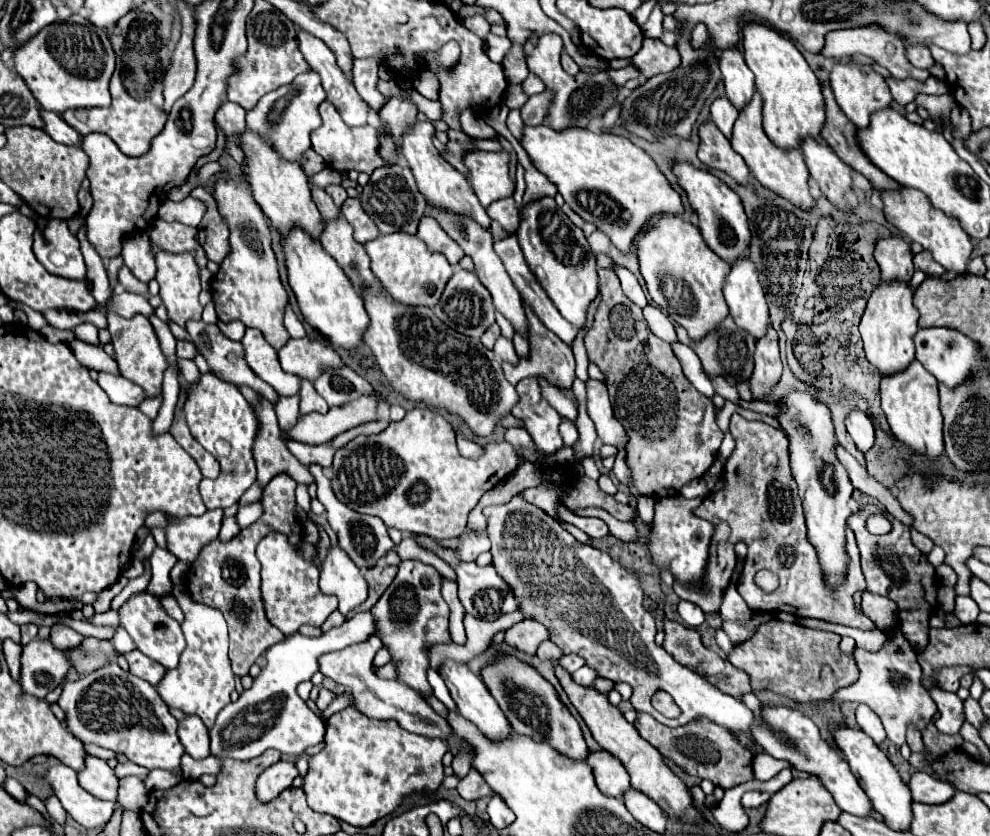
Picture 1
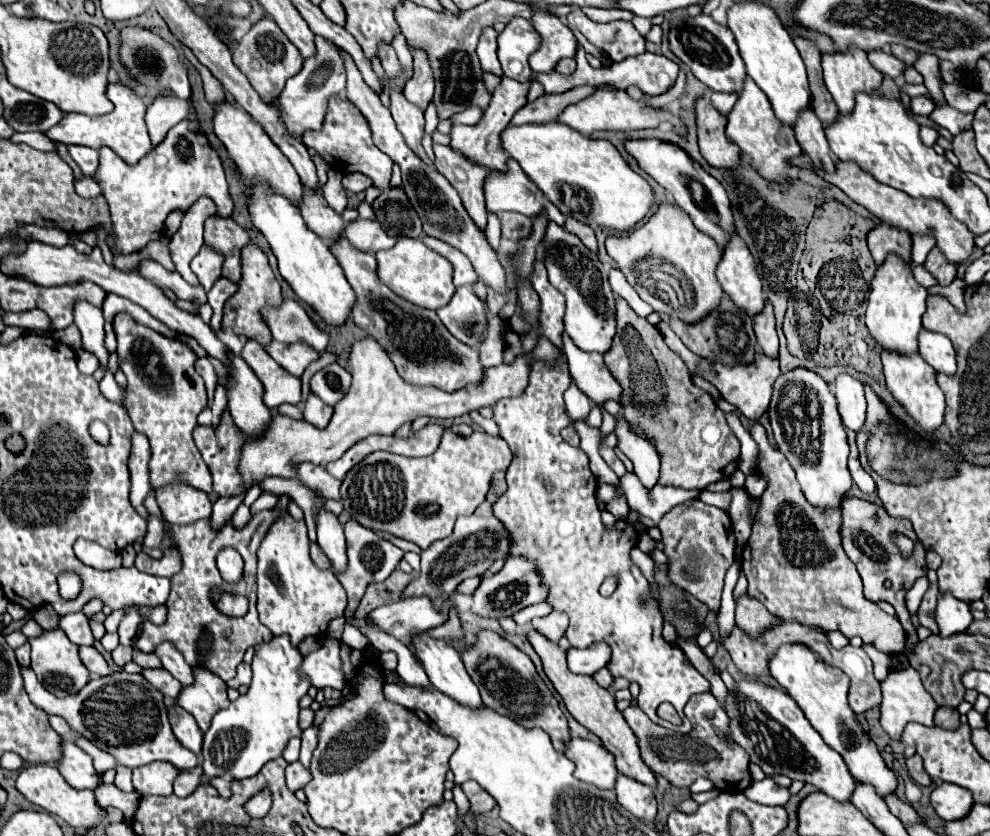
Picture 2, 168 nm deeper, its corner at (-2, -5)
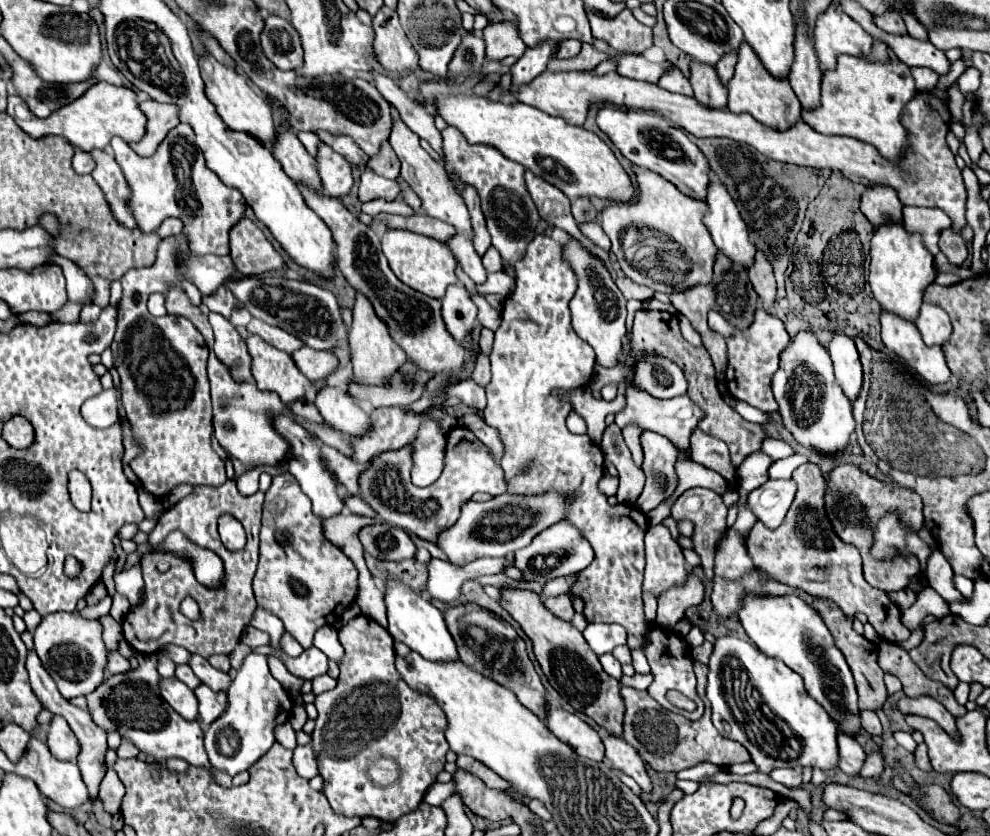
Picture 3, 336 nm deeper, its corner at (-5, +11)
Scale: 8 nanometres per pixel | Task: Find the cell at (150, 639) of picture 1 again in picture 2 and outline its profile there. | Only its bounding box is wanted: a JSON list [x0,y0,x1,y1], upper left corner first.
[154,642,194,686]

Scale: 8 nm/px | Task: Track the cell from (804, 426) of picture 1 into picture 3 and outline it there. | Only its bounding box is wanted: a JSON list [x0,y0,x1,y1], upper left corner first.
[773,332,855,456]

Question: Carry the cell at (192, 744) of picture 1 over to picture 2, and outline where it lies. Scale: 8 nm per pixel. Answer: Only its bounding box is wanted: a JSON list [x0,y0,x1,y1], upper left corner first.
[168,704,202,756]

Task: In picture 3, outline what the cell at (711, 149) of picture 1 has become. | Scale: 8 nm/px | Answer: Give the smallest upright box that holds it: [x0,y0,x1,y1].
[689,60,727,110]

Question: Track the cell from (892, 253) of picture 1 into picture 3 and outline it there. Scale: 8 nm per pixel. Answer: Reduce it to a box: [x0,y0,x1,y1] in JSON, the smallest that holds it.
[861,186,903,228]

